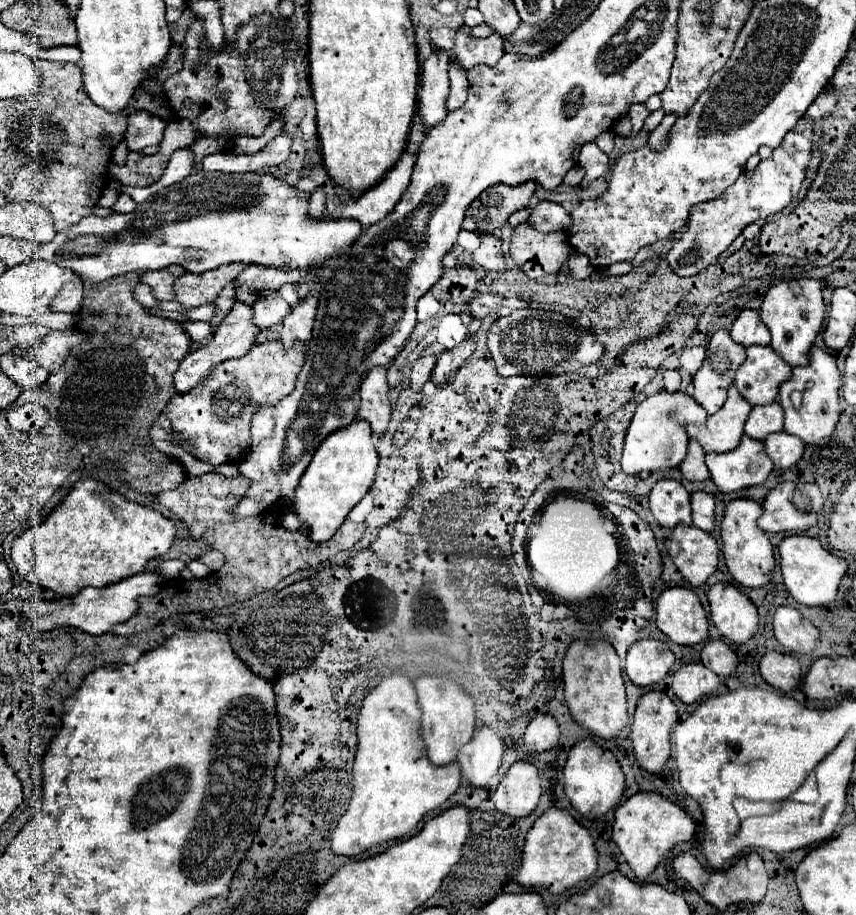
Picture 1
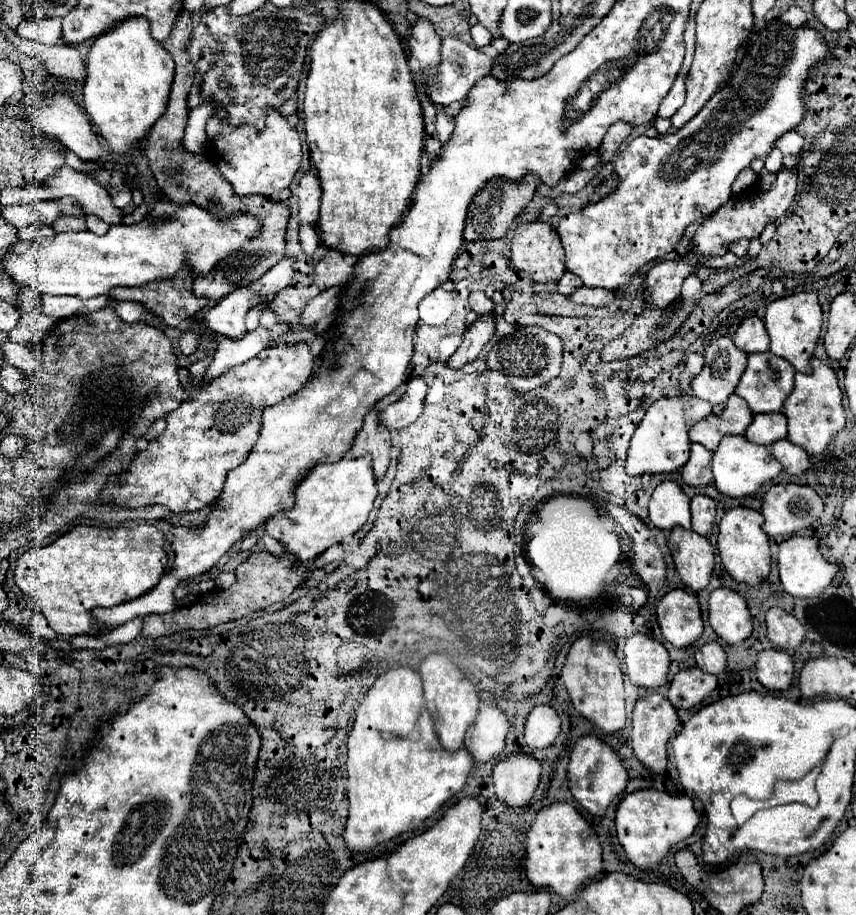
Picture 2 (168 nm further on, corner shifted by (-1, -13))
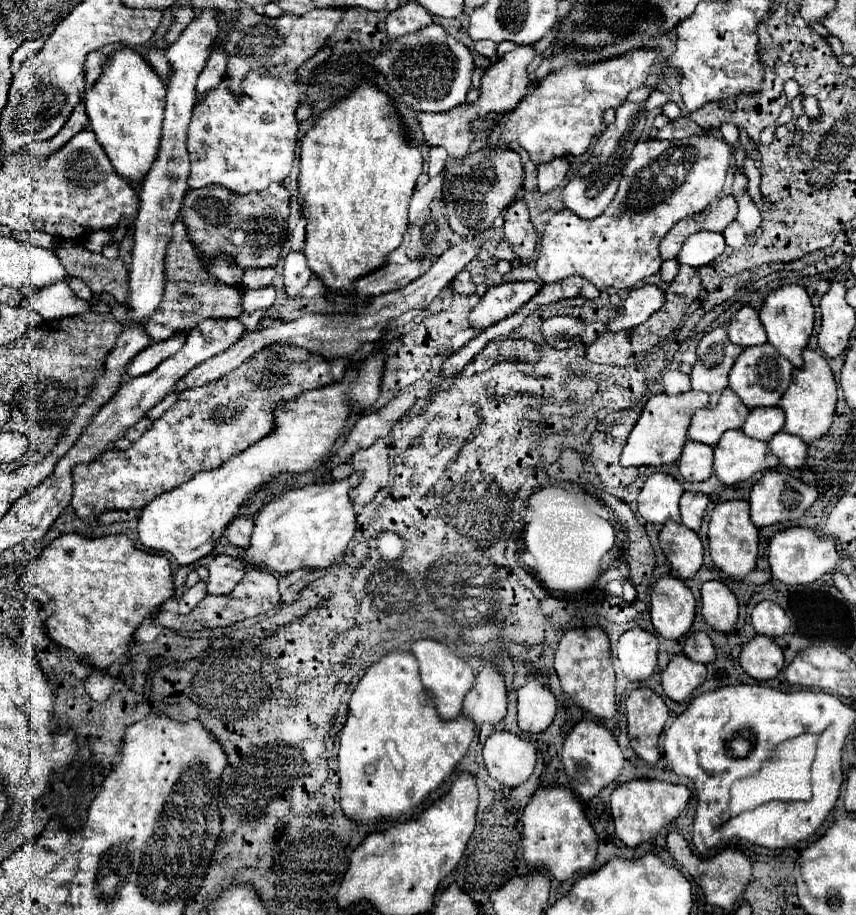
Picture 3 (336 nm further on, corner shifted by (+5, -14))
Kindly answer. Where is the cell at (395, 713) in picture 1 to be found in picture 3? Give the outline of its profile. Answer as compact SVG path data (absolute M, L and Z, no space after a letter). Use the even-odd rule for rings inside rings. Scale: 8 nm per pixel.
M390 652L386 656L382 656L378 662L374 662L366 672L364 676L360 678L350 702L348 702L348 718L346 718L346 724L342 728L342 734L340 734L340 752L338 752L338 774L340 774L340 804L342 804L342 810L346 812L348 818L352 818L354 822L358 824L370 824L370 822L376 822L378 818L382 816L400 816L400 814L406 814L410 812L414 806L422 804L430 792L434 792L456 768L456 764L462 760L462 756L468 752L468 746L474 738L474 722L468 720L466 716L458 716L454 720L442 720L436 712L436 706L434 706L434 700L428 698L428 692L424 690L422 682L420 682L420 672L418 672L418 660L412 652Z

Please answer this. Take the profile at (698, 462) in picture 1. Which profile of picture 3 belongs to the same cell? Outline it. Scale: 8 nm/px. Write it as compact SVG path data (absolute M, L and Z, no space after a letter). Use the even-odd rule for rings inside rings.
M688 440L684 452L678 460L680 474L686 482L702 482L712 474L712 456L714 448L702 442Z

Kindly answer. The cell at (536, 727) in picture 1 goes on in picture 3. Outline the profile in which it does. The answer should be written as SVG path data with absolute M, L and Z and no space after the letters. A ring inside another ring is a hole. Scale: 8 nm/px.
M528 680L518 688L518 726L524 734L544 732L556 714L556 698L548 686Z

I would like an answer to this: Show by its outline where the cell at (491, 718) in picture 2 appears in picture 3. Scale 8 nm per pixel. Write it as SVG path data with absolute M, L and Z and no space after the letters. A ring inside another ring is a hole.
M486 664L464 696L462 714L476 724L496 726L506 716L506 696L508 690L504 676L494 666Z

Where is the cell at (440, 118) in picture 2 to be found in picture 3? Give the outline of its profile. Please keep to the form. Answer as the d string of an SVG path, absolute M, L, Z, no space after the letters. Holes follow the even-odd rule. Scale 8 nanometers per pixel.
M432 148L430 150L430 156L428 156L428 176L436 176L442 172L444 168L444 162L446 162L446 150L444 148Z

